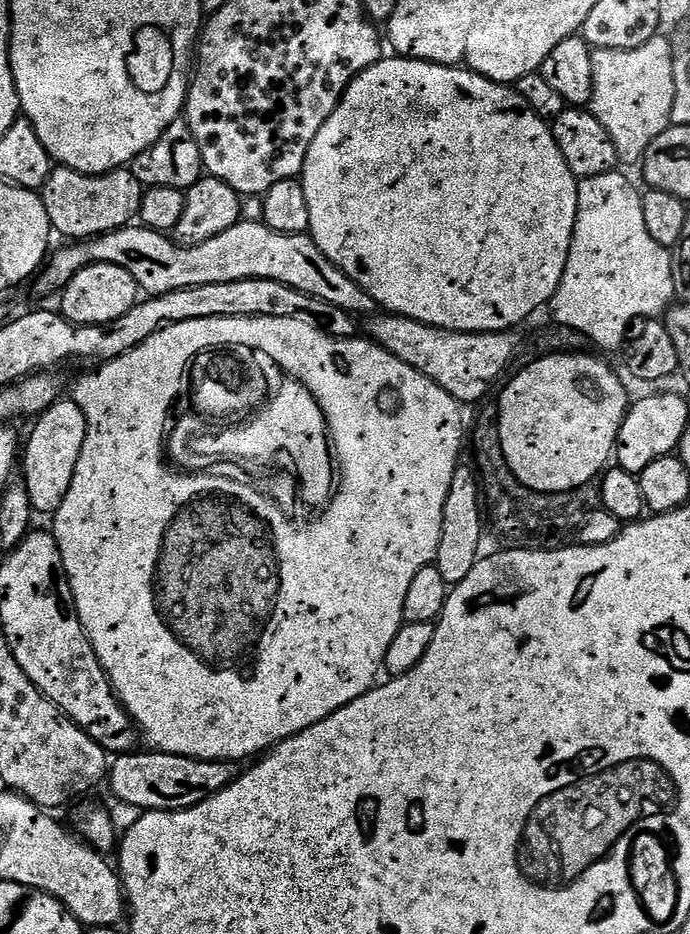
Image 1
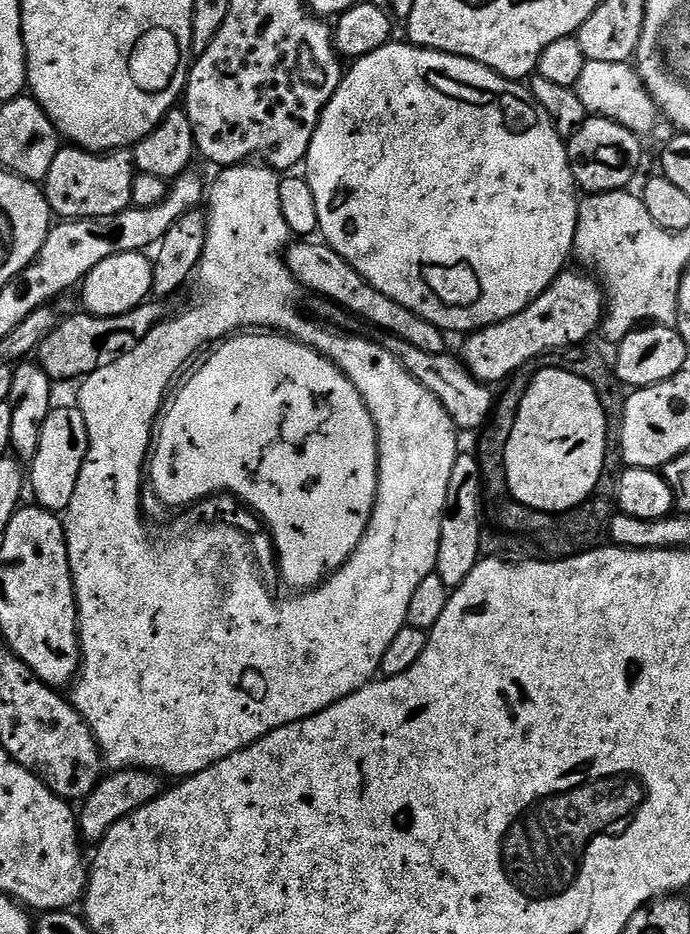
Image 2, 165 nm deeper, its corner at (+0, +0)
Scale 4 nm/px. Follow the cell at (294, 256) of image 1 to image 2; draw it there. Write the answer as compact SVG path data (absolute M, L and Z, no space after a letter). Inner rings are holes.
M304 238L299 242L289 243L286 249L288 269L292 272L292 279L301 289L309 288L307 290L309 293L333 300L344 309L345 313L360 317L365 325L372 327L373 324L373 329L403 338L405 342L418 346L418 350L427 350L429 354L445 354L444 329L426 322L426 318L414 314L414 310L398 306L394 298L386 298L386 294L374 290L374 286L370 286L370 282L366 282L366 278L362 278L362 274L358 274L358 270L354 270L354 266L350 266L350 262L346 262L346 258L342 258L326 242L312 243L316 242Z

